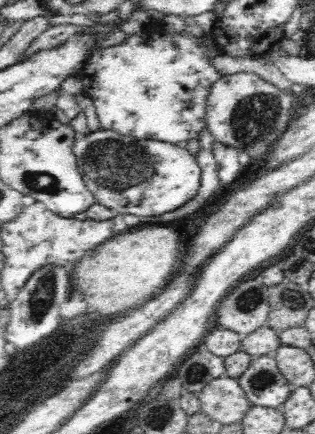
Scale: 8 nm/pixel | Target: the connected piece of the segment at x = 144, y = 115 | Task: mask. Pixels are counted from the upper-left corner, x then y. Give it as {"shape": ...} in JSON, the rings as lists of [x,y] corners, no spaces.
{"shape":[[[152,16],[138,32],[121,34],[109,47],[92,50],[77,75],[83,84],[83,93],[92,99],[100,128],[140,140],[156,140],[181,146],[190,140],[198,140],[202,132],[209,130],[206,124],[208,96],[214,84],[226,75],[214,65],[206,40],[208,35],[205,33],[192,36],[185,31],[168,32],[162,17],[157,20]]]}

